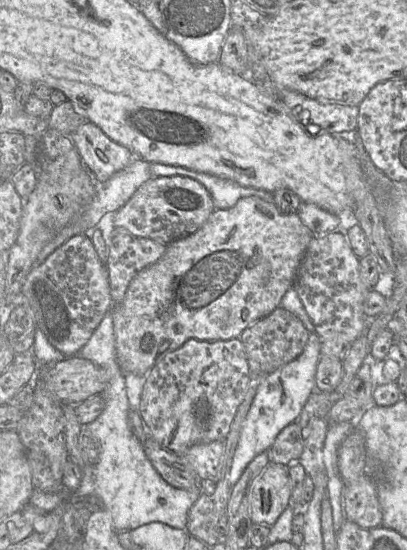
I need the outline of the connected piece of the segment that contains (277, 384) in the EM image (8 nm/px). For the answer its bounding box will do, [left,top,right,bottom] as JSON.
[229,289,321,488]

